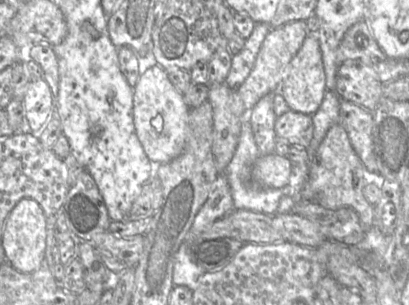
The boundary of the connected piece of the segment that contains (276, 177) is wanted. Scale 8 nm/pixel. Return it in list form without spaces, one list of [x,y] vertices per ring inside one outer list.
[[[260,155],[252,167],[252,176],[262,186],[283,188],[288,183],[291,169],[292,163],[286,156]]]

